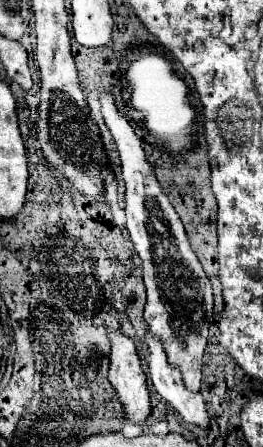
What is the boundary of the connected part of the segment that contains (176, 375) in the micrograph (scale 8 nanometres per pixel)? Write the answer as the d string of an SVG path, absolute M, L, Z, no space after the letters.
M147 329L145 343L149 347L149 373L155 391L183 417L185 423L195 423L201 427L209 425L209 415L205 411L203 397L199 393L187 391L181 371L169 363L159 335Z

